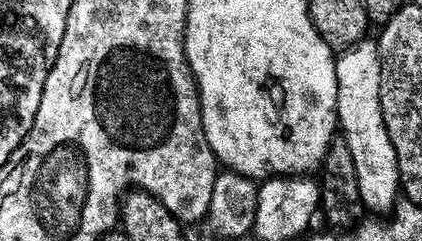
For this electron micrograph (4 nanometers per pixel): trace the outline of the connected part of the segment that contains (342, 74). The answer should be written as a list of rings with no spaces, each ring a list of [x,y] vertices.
[[[370,37],[361,39],[353,47],[345,48],[334,61],[340,135],[352,152],[352,161],[356,161],[356,181],[362,205],[370,213],[393,212],[395,203],[400,199],[396,149],[392,149],[392,137],[388,137],[380,109],[381,64],[378,44]]]

